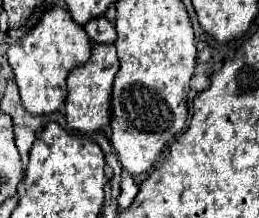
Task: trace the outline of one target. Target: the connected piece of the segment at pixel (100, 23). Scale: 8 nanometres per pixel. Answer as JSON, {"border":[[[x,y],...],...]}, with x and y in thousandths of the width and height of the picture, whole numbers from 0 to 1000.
{"border":[[[402,73],[355,83],[355,101],[332,101],[324,138],[332,138],[332,156],[347,165],[347,183],[363,202],[432,202],[448,183],[440,110],[417,101]]]}

